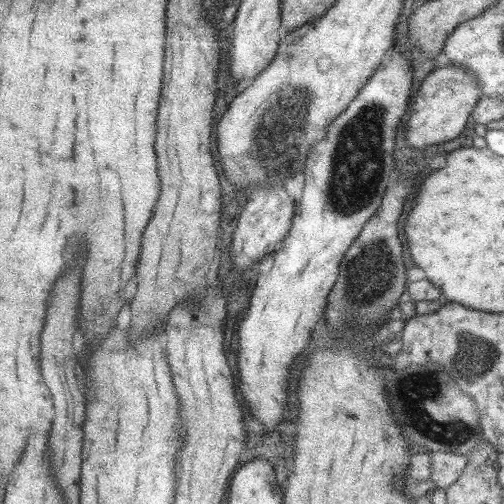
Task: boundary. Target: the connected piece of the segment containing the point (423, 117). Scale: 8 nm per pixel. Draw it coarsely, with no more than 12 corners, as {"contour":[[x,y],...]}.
{"contour":[[461,65],[434,68],[411,94],[405,147],[457,138],[481,98]]}

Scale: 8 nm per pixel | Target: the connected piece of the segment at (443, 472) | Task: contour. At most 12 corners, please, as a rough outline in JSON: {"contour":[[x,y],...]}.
{"contour":[[428,452],[433,489],[451,486],[466,456]]}

